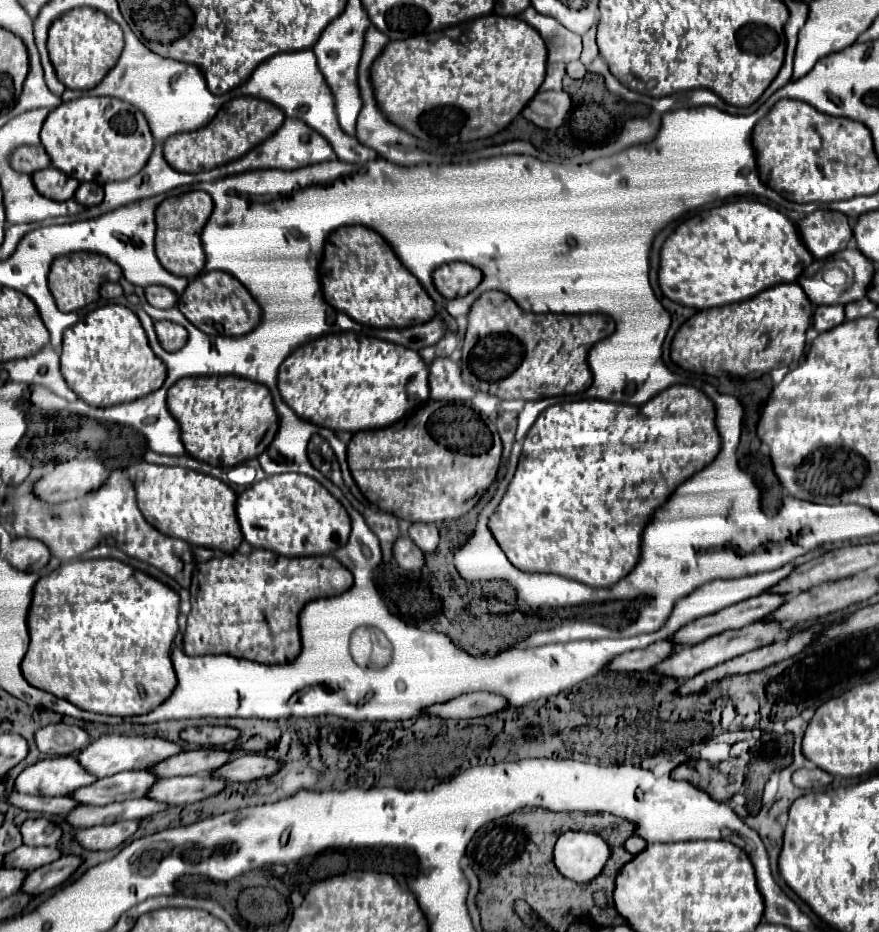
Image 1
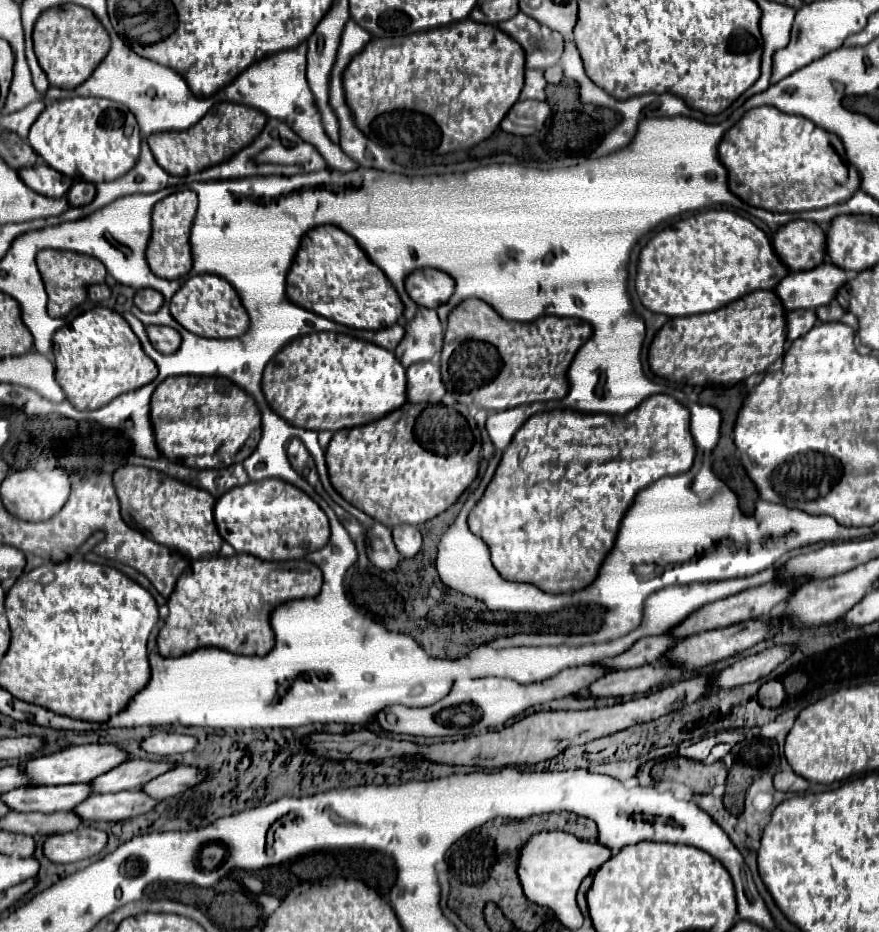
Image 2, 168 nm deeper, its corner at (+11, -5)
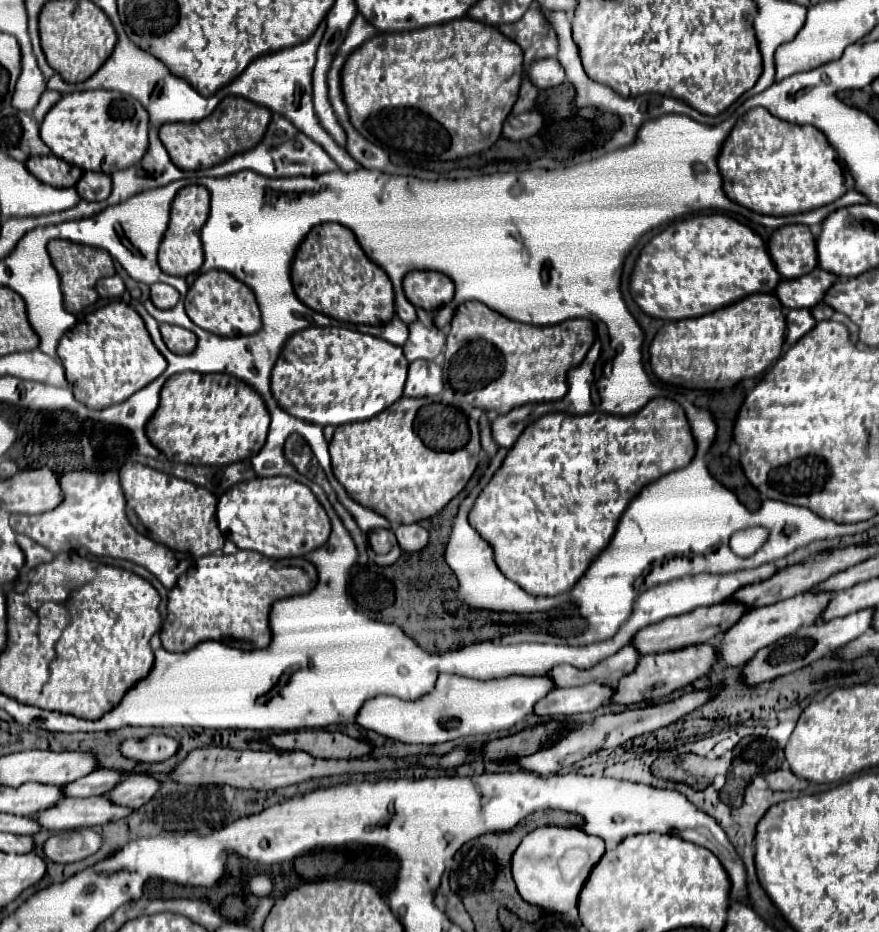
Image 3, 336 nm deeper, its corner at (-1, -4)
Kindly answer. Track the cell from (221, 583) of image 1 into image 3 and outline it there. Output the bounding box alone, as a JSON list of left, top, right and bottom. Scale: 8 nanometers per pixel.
[161,551,317,653]

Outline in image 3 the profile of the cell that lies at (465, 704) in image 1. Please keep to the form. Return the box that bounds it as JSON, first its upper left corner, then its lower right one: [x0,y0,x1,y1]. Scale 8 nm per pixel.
[357,673,557,745]

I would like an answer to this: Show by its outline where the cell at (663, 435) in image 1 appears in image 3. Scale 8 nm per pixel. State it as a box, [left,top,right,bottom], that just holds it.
[469,397,695,595]

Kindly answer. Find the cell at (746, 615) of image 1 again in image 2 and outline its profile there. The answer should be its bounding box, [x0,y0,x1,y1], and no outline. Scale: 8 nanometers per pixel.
[597,634,675,672]

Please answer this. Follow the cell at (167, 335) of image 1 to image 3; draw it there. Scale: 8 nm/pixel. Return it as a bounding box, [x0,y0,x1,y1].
[159,323,197,355]

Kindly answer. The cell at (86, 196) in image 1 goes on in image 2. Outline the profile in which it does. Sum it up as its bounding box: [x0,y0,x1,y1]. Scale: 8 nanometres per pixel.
[67,180,95,206]

